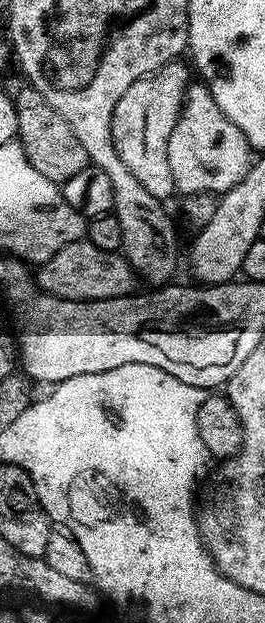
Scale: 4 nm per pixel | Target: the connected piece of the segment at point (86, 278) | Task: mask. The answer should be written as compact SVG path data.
M89 240L74 241L65 245L51 261L37 270L36 281L45 292L53 297L69 301L103 301L113 297L124 297L135 292L136 272L121 252L109 253L91 245Z

